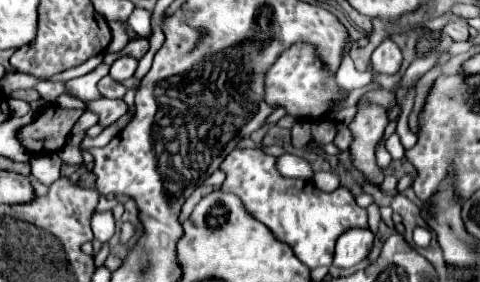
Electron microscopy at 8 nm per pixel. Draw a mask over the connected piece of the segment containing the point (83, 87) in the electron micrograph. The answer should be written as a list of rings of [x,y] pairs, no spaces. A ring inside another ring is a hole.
[[[100,64],[96,70],[88,72],[86,76],[80,76],[80,78],[72,78],[66,82],[66,92],[74,98],[80,98],[80,100],[94,100],[94,98],[100,98],[102,94],[96,90],[96,82],[108,74],[108,68],[106,64]]]

